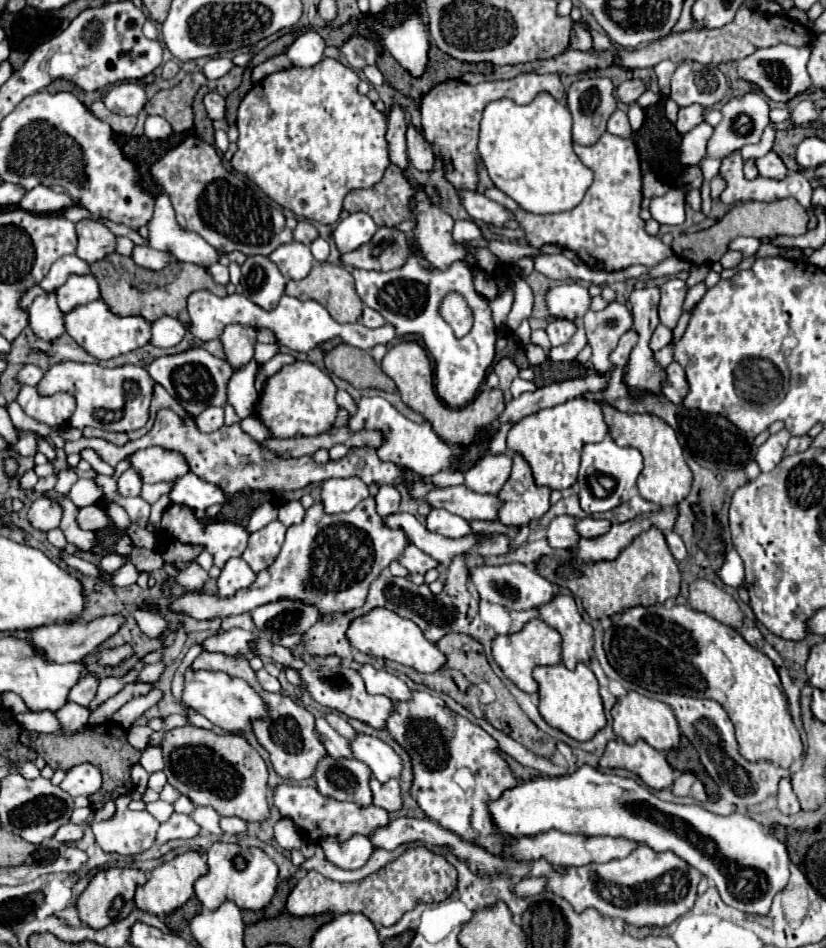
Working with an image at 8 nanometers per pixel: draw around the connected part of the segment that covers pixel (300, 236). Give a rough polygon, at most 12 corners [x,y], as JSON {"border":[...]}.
{"border":[[298,222],[294,240],[310,246],[318,230],[310,222]]}

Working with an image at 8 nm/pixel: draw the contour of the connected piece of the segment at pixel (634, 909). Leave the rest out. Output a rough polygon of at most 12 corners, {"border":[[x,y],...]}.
{"border":[[640,844],[606,864],[528,862],[576,912],[670,926],[702,878]]}

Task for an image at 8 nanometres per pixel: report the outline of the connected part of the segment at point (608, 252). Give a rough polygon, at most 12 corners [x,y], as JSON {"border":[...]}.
{"border":[[604,132],[574,152],[594,172],[576,208],[538,216],[498,188],[530,246],[614,272],[674,254],[640,220],[634,142]]}

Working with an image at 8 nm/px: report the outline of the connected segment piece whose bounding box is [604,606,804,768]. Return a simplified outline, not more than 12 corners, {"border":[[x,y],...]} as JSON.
{"border":[[636,606],[604,634],[650,692],[722,704],[740,754],[804,754],[772,660],[686,606]]}

